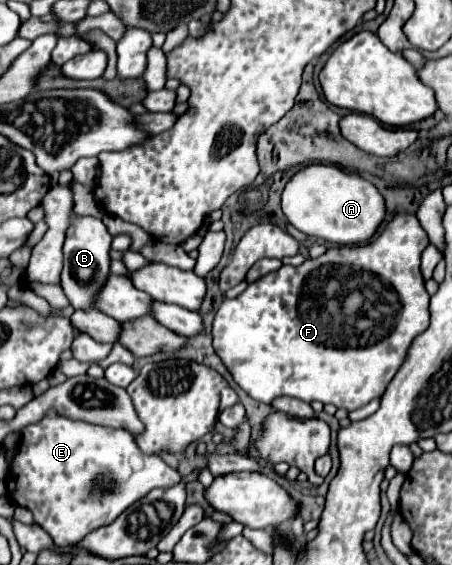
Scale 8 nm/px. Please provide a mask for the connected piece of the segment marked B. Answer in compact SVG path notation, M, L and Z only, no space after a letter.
M72 215L70 227L66 231L64 241L64 269L60 275L60 285L74 309L90 309L94 295L98 293L98 287L106 281L106 275L110 271L110 243L112 235L104 227L104 223L96 217L84 217L84 215Z

